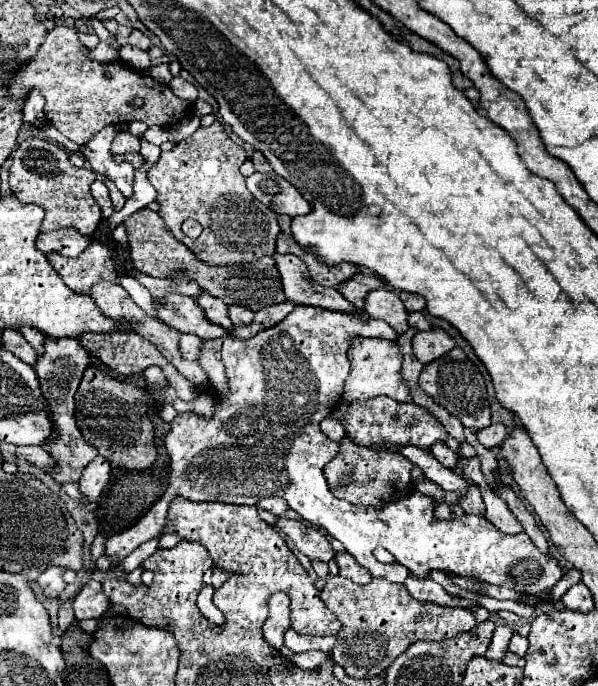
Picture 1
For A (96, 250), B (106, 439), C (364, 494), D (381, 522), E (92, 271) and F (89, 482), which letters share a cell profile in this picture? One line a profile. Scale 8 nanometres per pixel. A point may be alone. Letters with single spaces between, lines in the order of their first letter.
A E
B
C
D
F

